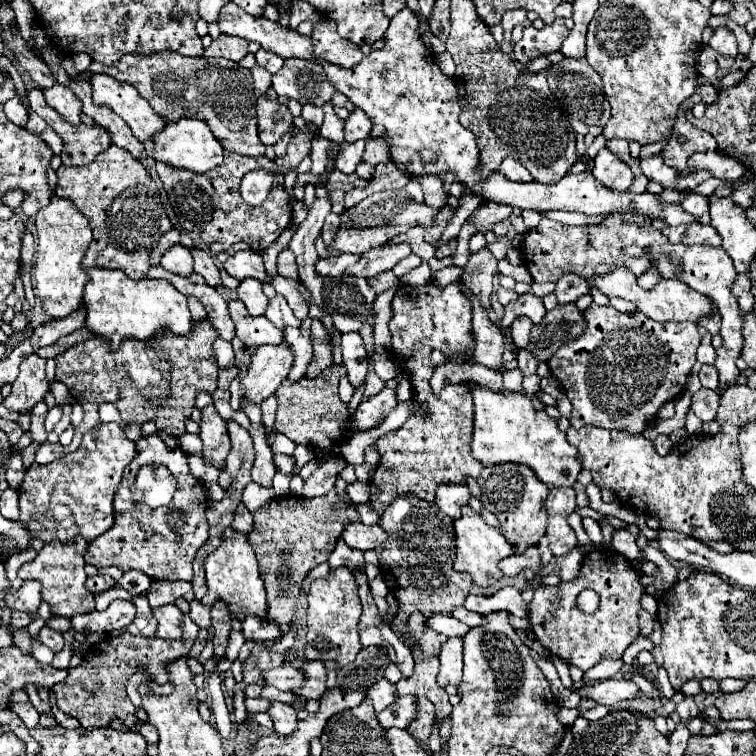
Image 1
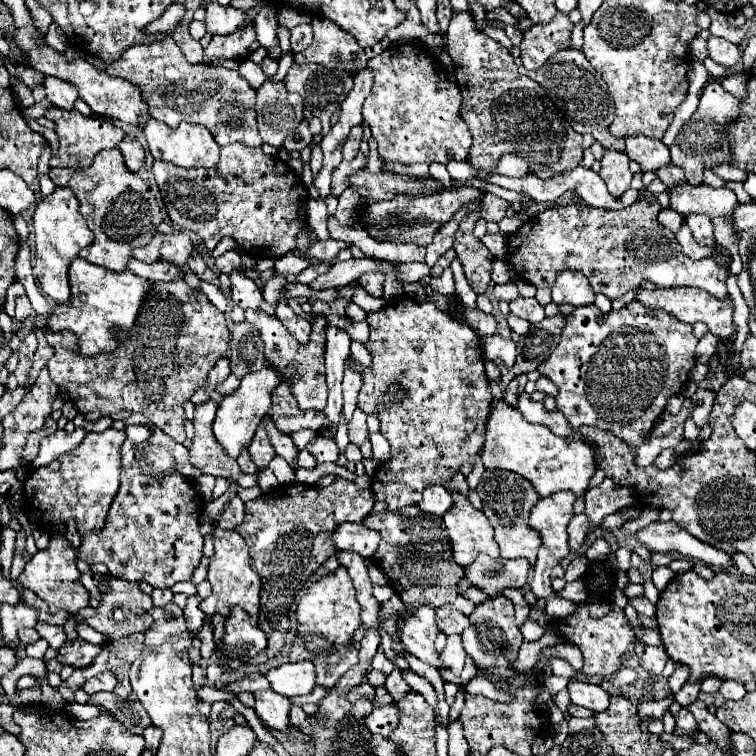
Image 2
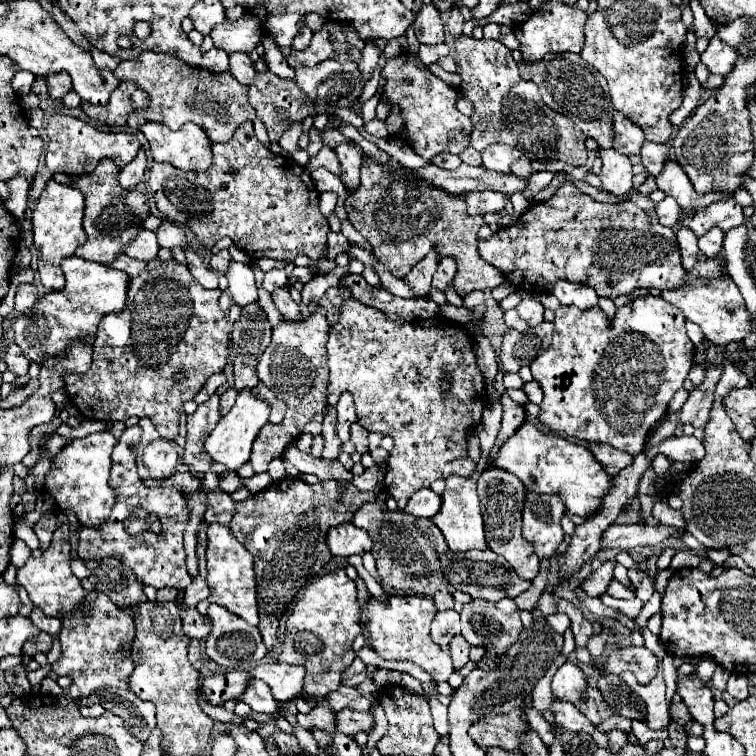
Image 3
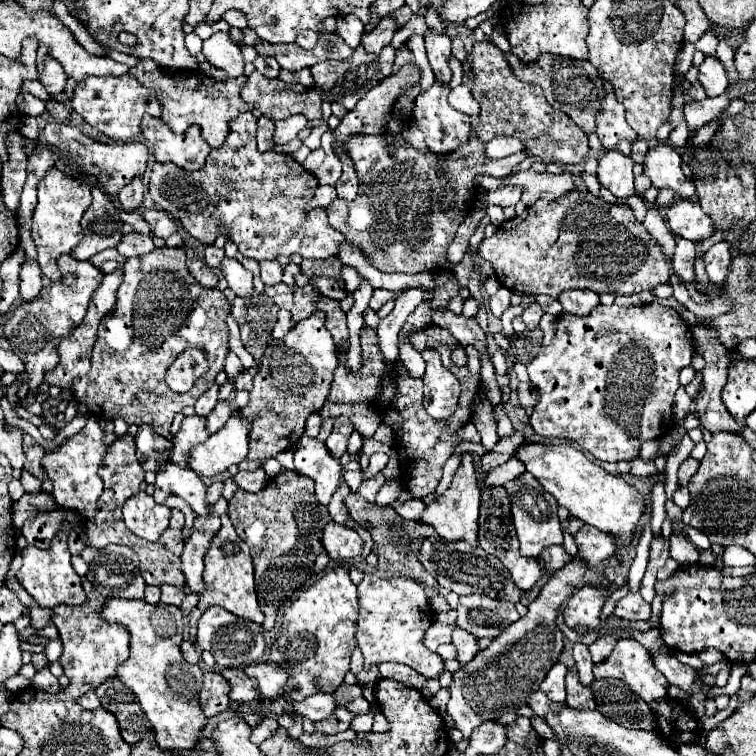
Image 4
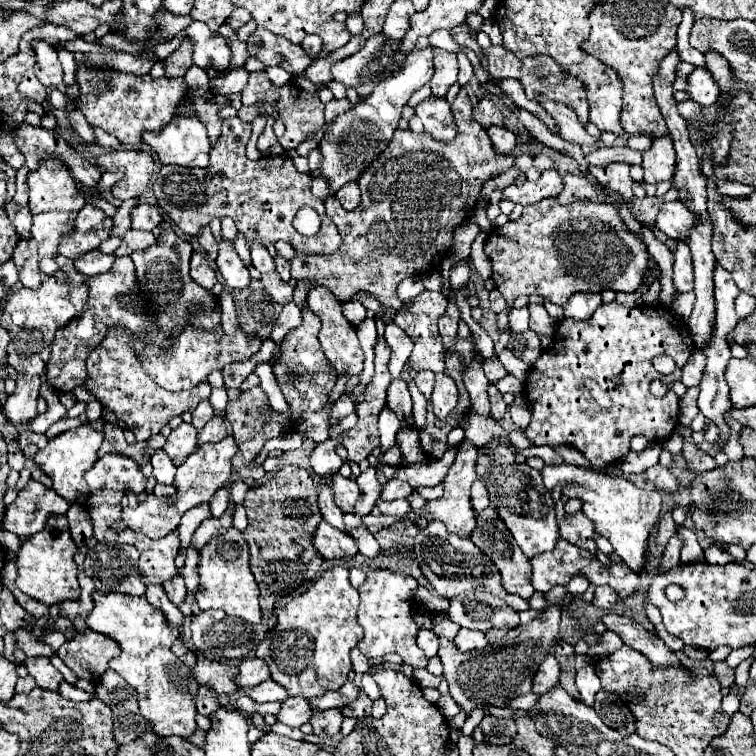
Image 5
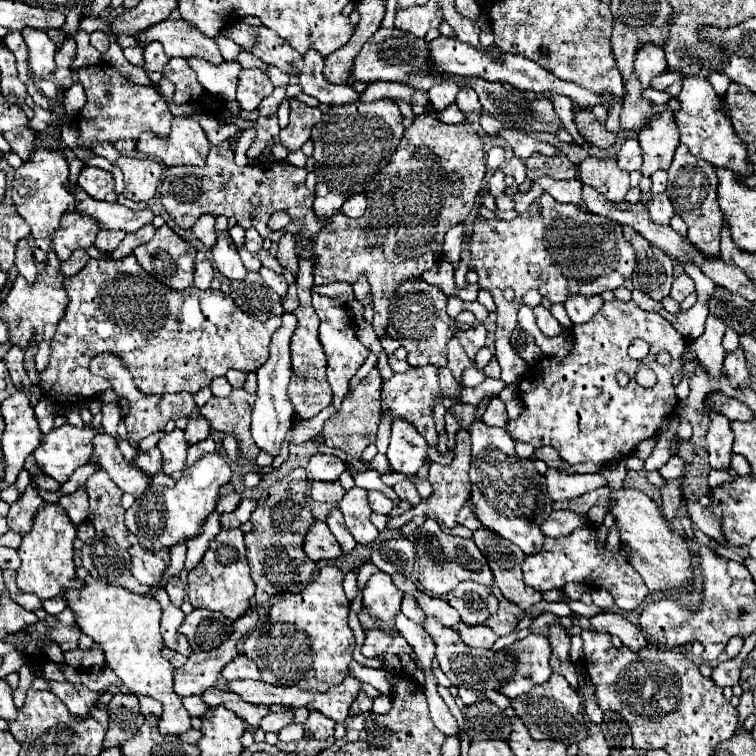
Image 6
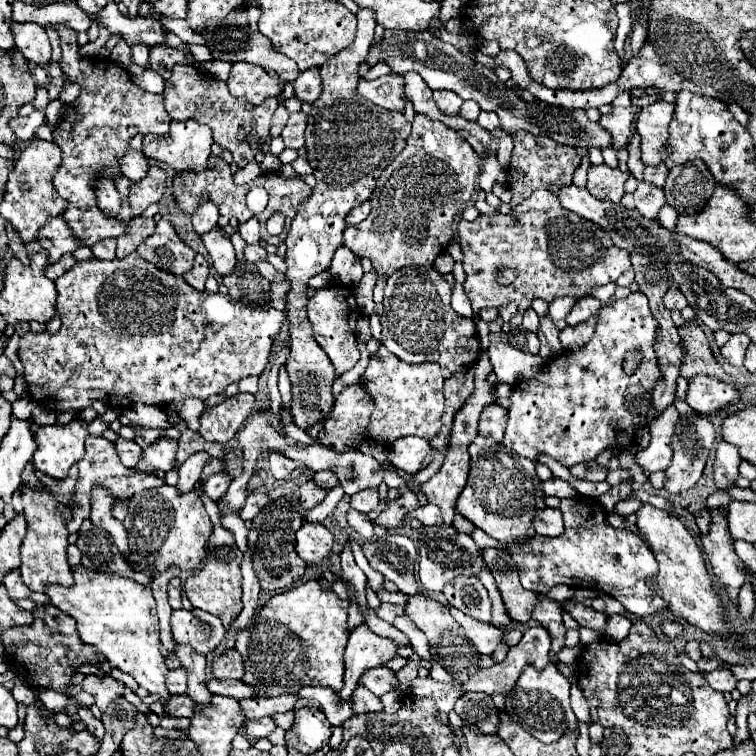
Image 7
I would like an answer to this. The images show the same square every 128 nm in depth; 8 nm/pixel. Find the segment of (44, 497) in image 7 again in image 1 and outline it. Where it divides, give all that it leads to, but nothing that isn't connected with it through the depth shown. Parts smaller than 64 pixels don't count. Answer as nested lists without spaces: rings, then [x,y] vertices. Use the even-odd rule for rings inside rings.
[[[76,536],[70,542],[48,542],[38,556],[24,564],[18,570],[18,576],[22,580],[38,580],[42,584],[42,598],[50,604],[54,616],[72,618],[74,614],[86,614],[94,610],[94,594],[86,588],[86,572],[84,572],[84,552],[86,552],[86,540],[82,536]]]

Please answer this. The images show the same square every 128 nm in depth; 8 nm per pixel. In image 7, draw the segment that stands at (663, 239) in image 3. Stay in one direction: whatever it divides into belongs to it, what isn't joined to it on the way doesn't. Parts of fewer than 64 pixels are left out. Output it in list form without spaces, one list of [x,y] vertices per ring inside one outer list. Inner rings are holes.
[[[544,188],[536,190],[528,200],[518,204],[512,214],[478,216],[474,222],[460,220],[458,240],[464,254],[462,264],[468,274],[464,290],[474,312],[516,302],[518,312],[510,326],[518,326],[522,322],[522,314],[526,308],[530,308],[532,298],[542,298],[546,302],[564,296],[584,298],[592,292],[592,288],[616,282],[620,274],[632,268],[630,254],[618,248],[608,232],[566,210],[554,192]],[[504,266],[516,272],[516,280],[510,286],[496,284],[498,270]],[[488,284],[494,286],[488,288]],[[488,294],[494,298],[488,298]]]

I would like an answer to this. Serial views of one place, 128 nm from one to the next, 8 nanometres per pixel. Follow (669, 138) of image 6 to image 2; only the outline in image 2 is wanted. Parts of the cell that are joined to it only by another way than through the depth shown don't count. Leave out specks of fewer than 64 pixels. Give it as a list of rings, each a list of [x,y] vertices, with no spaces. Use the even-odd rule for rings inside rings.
[[[678,184],[670,188],[670,208],[674,208],[676,212],[680,212],[682,216],[688,216],[690,212],[698,212],[698,214],[708,214],[714,226],[714,236],[716,236],[716,244],[720,244],[722,248],[726,248],[732,256],[730,262],[730,272],[736,276],[742,270],[742,260],[738,256],[738,230],[734,226],[734,210],[738,206],[736,194],[728,188],[710,188],[710,186],[690,186],[690,184]]]

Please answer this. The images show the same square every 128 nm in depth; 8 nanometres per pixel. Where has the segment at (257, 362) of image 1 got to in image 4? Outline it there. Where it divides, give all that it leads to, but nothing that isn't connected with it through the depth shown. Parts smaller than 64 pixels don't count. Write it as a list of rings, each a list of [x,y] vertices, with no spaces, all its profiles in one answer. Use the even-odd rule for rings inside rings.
[[[234,412],[216,434],[192,450],[190,468],[202,478],[212,478],[224,472],[228,466],[246,460],[252,424],[254,420]]]

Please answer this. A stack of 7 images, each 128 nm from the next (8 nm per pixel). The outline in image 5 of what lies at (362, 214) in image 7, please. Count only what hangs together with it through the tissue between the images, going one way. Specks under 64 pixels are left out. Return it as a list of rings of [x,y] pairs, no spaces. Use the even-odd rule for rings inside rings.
[[[356,182],[344,184],[334,196],[340,200],[342,208],[346,208],[346,210],[354,210],[356,204],[360,204],[360,188]]]

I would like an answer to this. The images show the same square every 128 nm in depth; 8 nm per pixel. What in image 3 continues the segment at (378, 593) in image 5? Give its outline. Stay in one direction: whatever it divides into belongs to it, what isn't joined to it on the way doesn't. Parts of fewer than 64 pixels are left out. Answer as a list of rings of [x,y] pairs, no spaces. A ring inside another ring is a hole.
[[[390,594],[388,604],[378,602],[370,596],[368,612],[362,612],[360,624],[366,624],[370,630],[370,646],[378,652],[378,656],[386,660],[410,660],[426,670],[436,682],[446,682],[454,672],[452,660],[446,652],[440,650],[438,644],[430,638],[430,624],[436,616],[436,606],[430,598],[420,596],[398,596]]]

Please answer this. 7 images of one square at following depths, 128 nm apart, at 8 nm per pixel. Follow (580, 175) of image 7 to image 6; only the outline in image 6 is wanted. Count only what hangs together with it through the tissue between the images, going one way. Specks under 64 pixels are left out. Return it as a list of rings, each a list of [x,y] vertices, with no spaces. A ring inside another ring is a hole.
[[[548,92],[537,93],[536,99],[547,99],[554,105],[554,109],[556,114],[560,117],[562,122],[565,125],[565,128],[571,132],[571,134],[577,134],[578,129],[573,123],[573,102],[566,96],[562,96],[559,94],[549,94]],[[572,124],[572,125],[569,125]]]

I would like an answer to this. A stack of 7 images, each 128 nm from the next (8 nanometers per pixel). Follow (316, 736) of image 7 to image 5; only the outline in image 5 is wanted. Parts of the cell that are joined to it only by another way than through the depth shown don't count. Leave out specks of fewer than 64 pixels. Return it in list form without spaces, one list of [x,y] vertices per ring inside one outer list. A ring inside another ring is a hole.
[[[332,708],[332,710],[316,710],[312,714],[310,724],[314,726],[314,734],[322,738],[322,736],[336,736],[340,732],[342,720],[344,720],[342,712],[338,708]]]

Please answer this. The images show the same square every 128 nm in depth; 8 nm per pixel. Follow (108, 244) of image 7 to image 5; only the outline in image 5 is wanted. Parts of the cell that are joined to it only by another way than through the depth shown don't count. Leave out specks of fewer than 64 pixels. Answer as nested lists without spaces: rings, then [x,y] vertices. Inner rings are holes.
[[[130,198],[130,200],[126,200],[126,202],[122,202],[120,206],[118,206],[118,210],[116,210],[116,214],[114,214],[114,236],[124,236],[132,226],[132,222],[130,222],[130,214],[132,214],[132,210],[138,206],[138,198]]]

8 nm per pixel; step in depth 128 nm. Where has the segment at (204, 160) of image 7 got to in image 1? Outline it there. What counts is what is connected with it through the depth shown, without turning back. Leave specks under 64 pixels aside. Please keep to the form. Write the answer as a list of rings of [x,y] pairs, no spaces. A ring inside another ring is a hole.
[[[180,118],[176,122],[168,122],[162,132],[154,136],[154,158],[158,162],[190,170],[194,174],[204,174],[222,164],[222,146],[212,136],[208,124],[194,118]]]

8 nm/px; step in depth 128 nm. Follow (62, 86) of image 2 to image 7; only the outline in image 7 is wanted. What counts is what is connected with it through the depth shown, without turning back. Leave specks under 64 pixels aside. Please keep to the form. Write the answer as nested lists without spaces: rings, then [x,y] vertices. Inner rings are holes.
[[[34,22],[14,24],[12,26],[16,48],[24,54],[26,60],[34,64],[48,64],[50,62],[50,40],[46,36],[46,30]]]

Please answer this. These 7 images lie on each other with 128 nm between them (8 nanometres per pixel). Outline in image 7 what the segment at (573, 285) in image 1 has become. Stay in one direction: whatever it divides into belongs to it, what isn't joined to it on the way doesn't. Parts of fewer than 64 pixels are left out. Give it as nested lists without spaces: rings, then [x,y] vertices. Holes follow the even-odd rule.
[[[584,296],[584,298],[580,298],[576,304],[574,304],[574,308],[570,310],[570,314],[566,316],[566,322],[568,322],[568,326],[576,326],[576,324],[580,324],[580,322],[586,322],[590,316],[594,316],[598,310],[602,308],[602,302],[598,300],[598,298],[594,298],[594,296]]]

